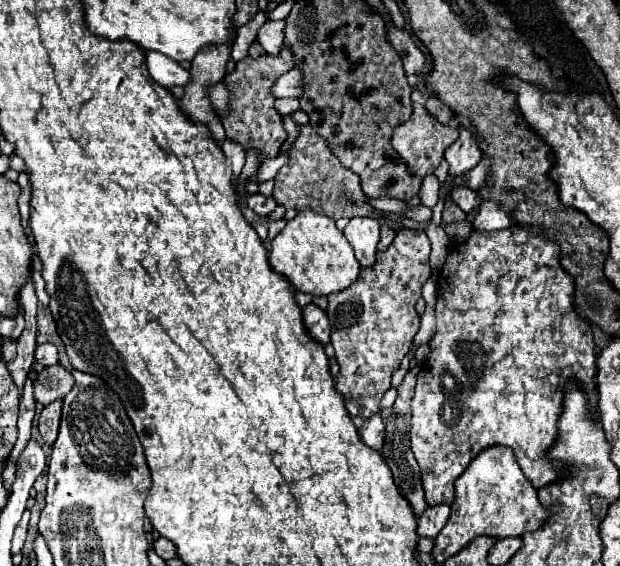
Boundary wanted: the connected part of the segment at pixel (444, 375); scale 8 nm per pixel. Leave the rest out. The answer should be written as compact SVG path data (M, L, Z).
M520 225L500 231L474 229L466 241L452 245L438 277L438 289L436 333L428 343L430 355L426 367L418 373L410 403L410 445L422 471L426 503L430 507L438 503L450 505L454 501L454 481L490 445L512 447L518 465L536 489L556 481L562 465L550 463L544 453L556 439L562 389L570 377L586 387L590 411L596 411L592 329L574 309L574 279L560 265L558 243L546 241Z

